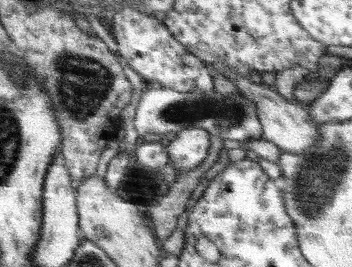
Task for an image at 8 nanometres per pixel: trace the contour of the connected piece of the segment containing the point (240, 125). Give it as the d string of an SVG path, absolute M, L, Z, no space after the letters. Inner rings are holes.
M146 86L136 109L134 127L140 137L155 133L172 137L189 127L200 127L220 139L248 141L261 138L263 129L256 113L255 103L246 99L239 91L224 96L220 92L179 92L169 87L154 89Z

